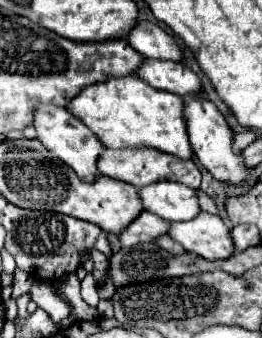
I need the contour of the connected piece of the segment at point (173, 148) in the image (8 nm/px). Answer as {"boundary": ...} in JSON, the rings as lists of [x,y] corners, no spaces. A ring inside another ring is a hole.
{"boundary":[[[127,76],[109,78],[105,82],[85,86],[85,90],[81,90],[77,98],[69,100],[69,106],[65,108],[75,118],[81,118],[81,122],[93,134],[97,134],[97,138],[107,148],[151,146],[179,158],[191,158],[193,150],[185,132],[181,106],[183,106],[181,98],[165,94],[165,90],[157,90],[147,82],[139,80],[137,76]]]}

